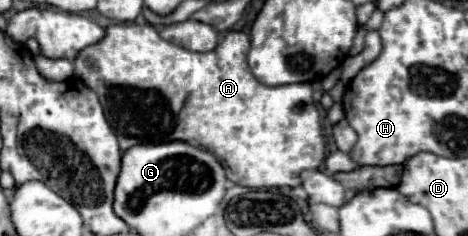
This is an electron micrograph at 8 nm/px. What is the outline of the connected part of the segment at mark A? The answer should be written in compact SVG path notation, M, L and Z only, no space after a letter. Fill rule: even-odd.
M114 24L114 26L106 28L106 36L98 44L84 48L78 54L78 58L74 62L74 76L80 78L88 88L92 88L98 94L100 104L102 104L104 114L106 114L106 120L114 128L122 152L126 152L130 146L136 146L136 144L158 144L158 142L184 140L196 148L204 148L204 150L212 152L224 164L226 178L238 186L246 186L246 188L254 188L254 190L256 188L282 188L282 186L296 188L296 186L300 186L300 172L302 170L322 168L322 164L326 160L326 142L322 136L320 114L318 114L318 108L316 108L314 98L312 98L314 90L310 84L286 84L286 86L276 86L276 88L260 84L248 68L248 62L246 62L248 48L250 48L250 38L244 32L228 32L226 38L222 40L222 44L218 44L214 50L198 54L198 52L190 52L178 44L162 40L152 24L144 24L144 26L142 24Z

